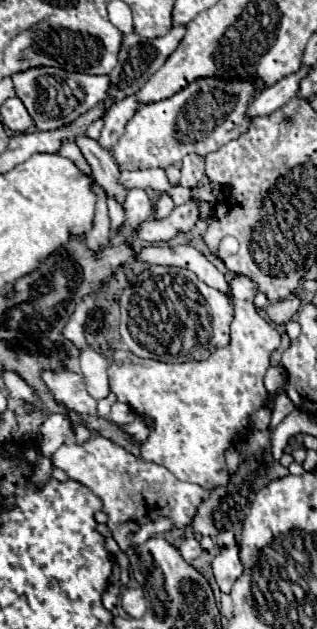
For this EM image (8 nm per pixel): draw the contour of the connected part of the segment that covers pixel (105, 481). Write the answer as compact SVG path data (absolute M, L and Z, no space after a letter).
M101 434L91 436L83 444L63 444L51 462L63 468L69 478L89 486L103 500L103 512L109 516L107 526L121 550L129 548L131 538L141 524L153 520L155 510L161 510L163 516L173 522L173 528L183 530L191 526L197 506L207 496L205 488L177 480L165 466L137 458Z

